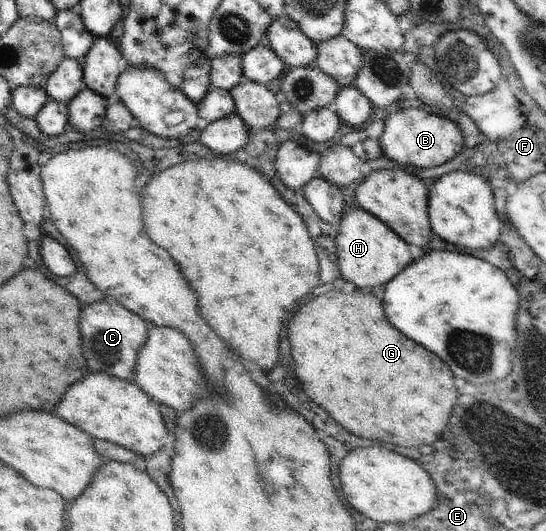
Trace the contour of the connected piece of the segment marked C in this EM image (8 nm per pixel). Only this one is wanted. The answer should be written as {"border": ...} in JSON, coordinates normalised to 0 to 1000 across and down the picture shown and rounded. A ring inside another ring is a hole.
{"border":[[[205,565],[156,578],[148,586],[145,616],[152,635],[152,672],[159,680],[163,699],[196,702],[229,718],[242,718],[251,669],[269,642],[267,606],[236,580]]]}

